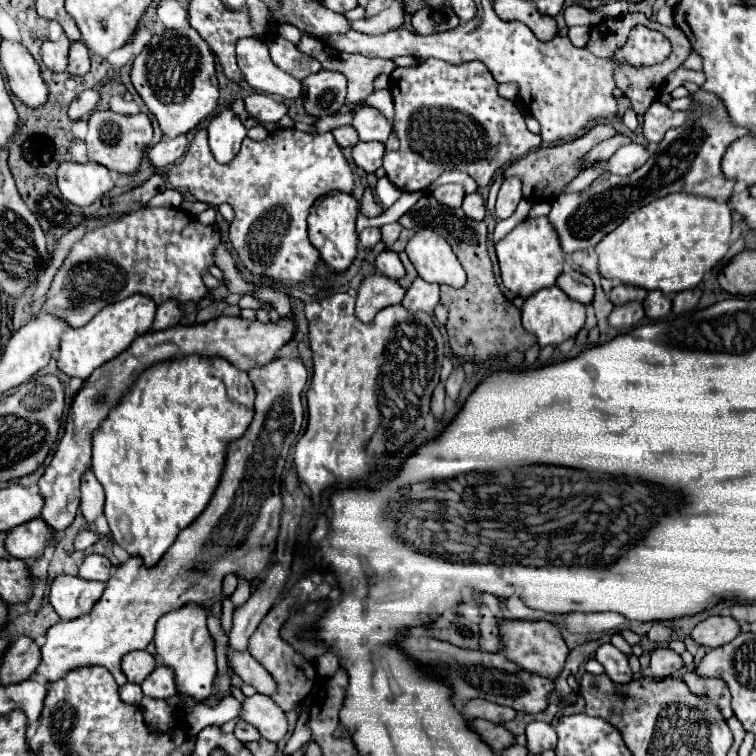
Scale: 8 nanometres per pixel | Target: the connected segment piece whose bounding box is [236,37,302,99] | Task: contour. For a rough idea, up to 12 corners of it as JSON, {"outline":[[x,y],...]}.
{"outline":[[238,39],[242,77],[252,89],[284,99],[302,95],[300,81],[280,71],[268,45]]}

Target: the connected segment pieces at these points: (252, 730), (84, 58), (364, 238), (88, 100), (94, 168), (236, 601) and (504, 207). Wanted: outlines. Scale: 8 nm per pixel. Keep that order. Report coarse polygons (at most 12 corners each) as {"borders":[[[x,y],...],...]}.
{"borders":[[[238,721],[234,735],[244,743],[262,737],[256,727]],[[70,43],[70,75],[90,69],[90,51],[84,43]],[[368,227],[360,233],[364,247],[380,243],[382,233],[378,227]],[[82,91],[68,109],[70,119],[78,121],[96,109],[100,91]],[[62,163],[58,189],[90,207],[114,189],[98,163]],[[240,579],[231,596],[234,608],[243,605],[251,595],[250,584]],[[506,177],[498,201],[498,219],[508,219],[522,199],[522,183]]]}

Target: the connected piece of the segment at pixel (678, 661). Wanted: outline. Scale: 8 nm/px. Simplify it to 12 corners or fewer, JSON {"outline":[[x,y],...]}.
{"outline":[[668,649],[652,651],[650,669],[658,679],[684,667],[682,657]]}

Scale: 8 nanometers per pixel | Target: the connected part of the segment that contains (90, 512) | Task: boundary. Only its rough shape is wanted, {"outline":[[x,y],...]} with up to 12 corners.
{"outline":[[92,471],[82,477],[80,513],[94,523],[104,511],[104,491]]}

